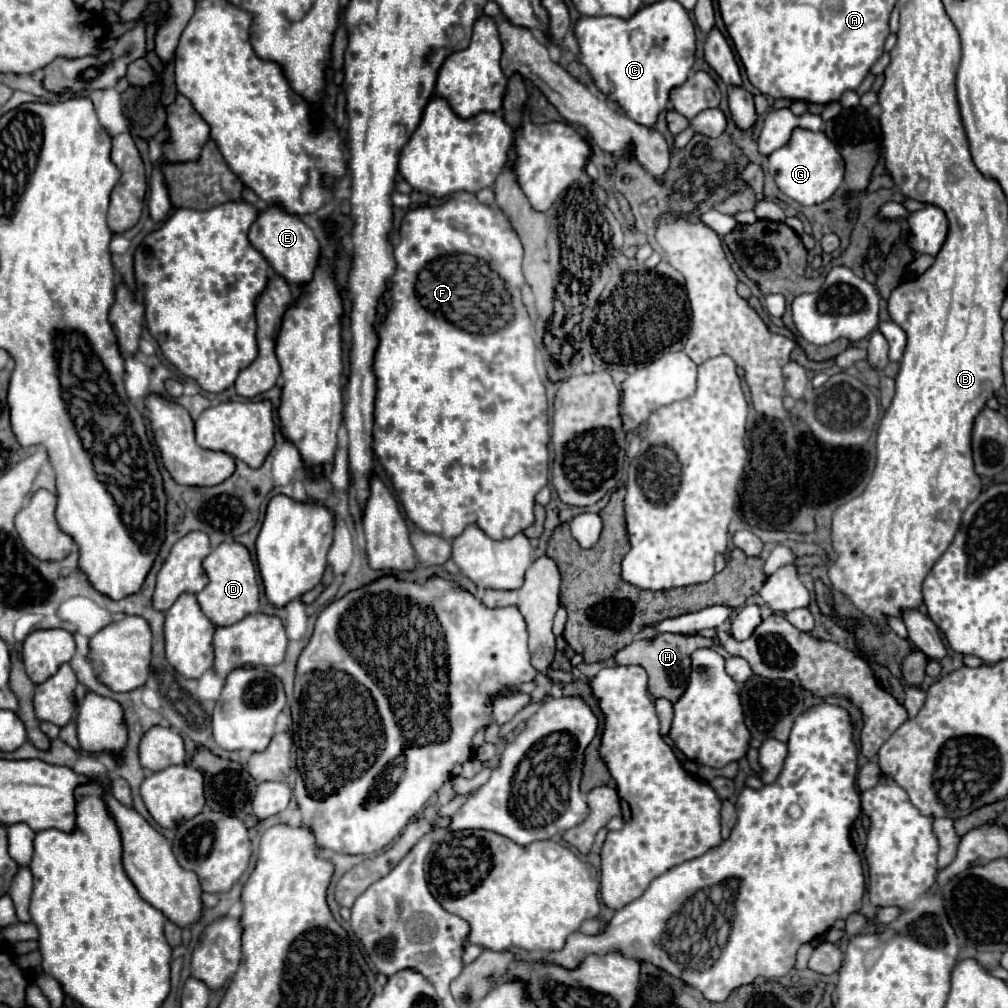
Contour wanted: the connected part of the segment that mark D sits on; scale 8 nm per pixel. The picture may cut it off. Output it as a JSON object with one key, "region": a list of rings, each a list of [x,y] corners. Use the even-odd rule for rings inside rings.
{"region":[[[236,541],[222,543],[204,559],[204,571],[208,575],[208,585],[196,595],[202,611],[216,627],[228,627],[238,623],[242,617],[250,613],[258,613],[260,609],[260,589],[256,581],[256,569],[250,559],[250,553],[244,545]]]}

